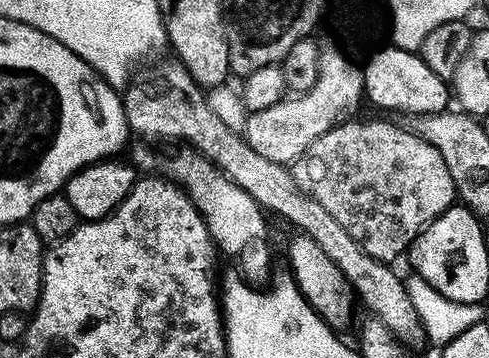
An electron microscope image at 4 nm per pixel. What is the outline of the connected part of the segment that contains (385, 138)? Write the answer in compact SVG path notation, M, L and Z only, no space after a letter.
M343 121L341 124L335 124L330 127L328 132L324 132L324 136L320 136L311 144L304 153L292 163L294 179L300 184L300 188L304 192L308 192L308 196L312 196L312 200L317 200L324 209L326 209L332 217L334 217L347 232L352 236L352 240L356 240L356 244L360 244L360 248L364 248L364 252L368 252L368 256L372 256L376 260L390 264L407 253L410 247L414 245L414 241L419 234L426 231L427 226L431 226L444 211L449 210L456 202L456 187L454 185L454 174L448 168L448 164L444 160L444 156L431 144L428 140L421 138L418 134L413 134L405 125L397 126L394 122L350 122Z

